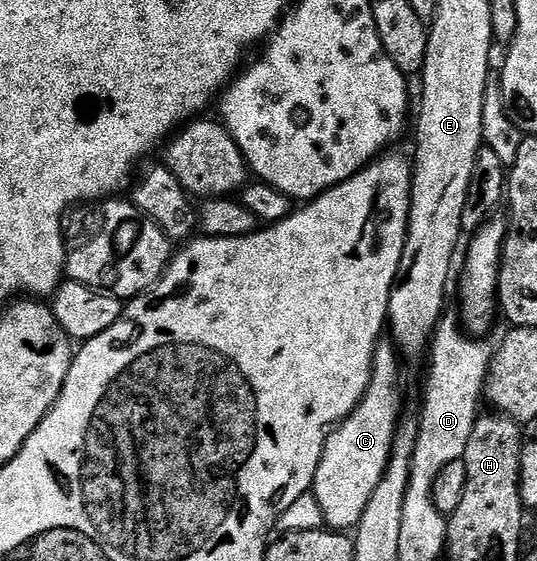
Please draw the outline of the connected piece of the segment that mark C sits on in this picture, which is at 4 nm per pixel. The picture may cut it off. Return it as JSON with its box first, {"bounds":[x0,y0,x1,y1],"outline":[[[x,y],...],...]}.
{"bounds":[311,343,403,531],"outline":[[[381,343],[377,346],[373,356],[373,378],[363,399],[357,404],[357,410],[326,436],[321,462],[313,480],[311,492],[315,495],[315,499],[319,499],[319,507],[323,507],[323,519],[326,526],[333,531],[356,530],[359,519],[363,519],[363,511],[367,507],[367,502],[371,500],[371,495],[375,495],[375,487],[379,487],[379,479],[383,479],[383,475],[387,471],[397,426],[403,420],[403,414],[401,414],[401,365],[397,362],[399,353],[392,344],[389,344],[390,346],[385,344]]]}

